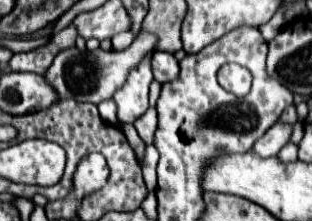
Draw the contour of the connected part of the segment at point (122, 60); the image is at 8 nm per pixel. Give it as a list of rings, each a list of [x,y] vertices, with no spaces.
[[[141,31],[135,41],[127,47],[127,49],[111,49],[111,51],[103,51],[101,47],[95,51],[85,51],[85,55],[77,49],[77,47],[69,47],[63,49],[55,55],[53,65],[49,67],[49,71],[45,73],[45,79],[57,89],[59,97],[65,99],[75,99],[75,101],[87,101],[87,103],[95,103],[99,105],[105,99],[111,99],[115,95],[115,91],[125,83],[127,75],[131,69],[135,69],[145,57],[151,57],[157,45],[157,35]]]

